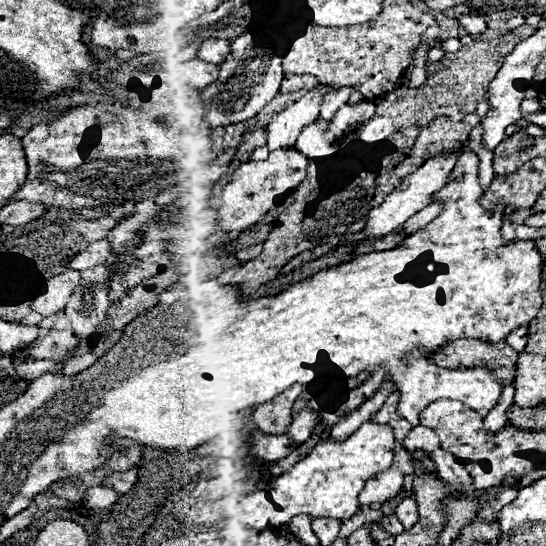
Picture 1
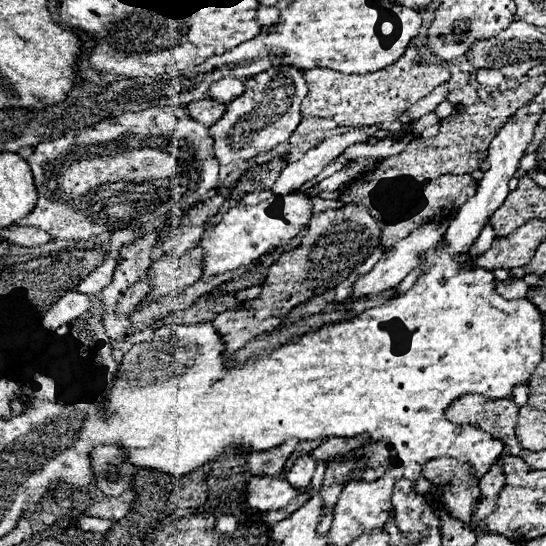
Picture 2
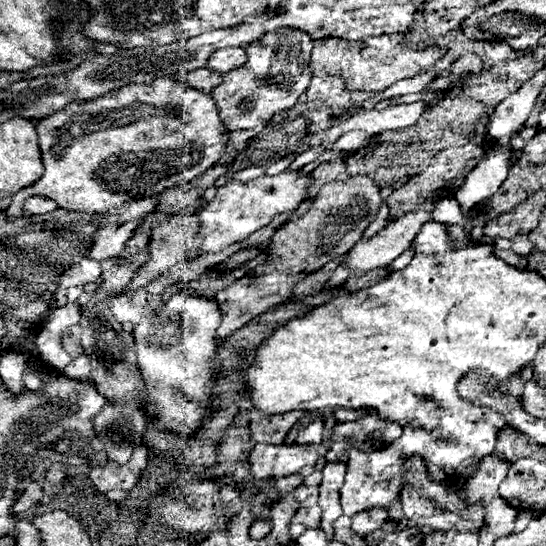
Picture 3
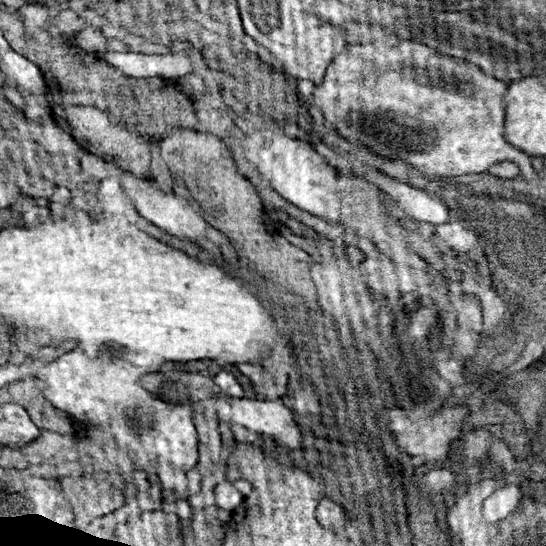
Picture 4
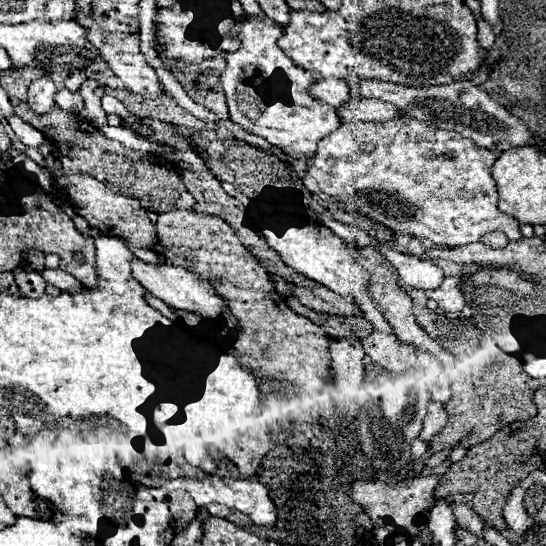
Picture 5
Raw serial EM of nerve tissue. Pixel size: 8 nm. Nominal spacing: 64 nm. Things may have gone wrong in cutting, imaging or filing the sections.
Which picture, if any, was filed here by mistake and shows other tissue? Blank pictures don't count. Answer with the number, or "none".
none

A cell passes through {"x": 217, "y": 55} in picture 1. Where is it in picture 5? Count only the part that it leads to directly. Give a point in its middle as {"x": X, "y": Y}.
{"x": 335, "y": 93}

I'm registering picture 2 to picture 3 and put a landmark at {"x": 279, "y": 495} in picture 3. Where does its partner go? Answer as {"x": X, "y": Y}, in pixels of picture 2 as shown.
{"x": 272, "y": 527}

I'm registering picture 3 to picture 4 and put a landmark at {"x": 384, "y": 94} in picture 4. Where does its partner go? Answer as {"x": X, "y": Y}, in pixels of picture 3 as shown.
{"x": 157, "y": 137}

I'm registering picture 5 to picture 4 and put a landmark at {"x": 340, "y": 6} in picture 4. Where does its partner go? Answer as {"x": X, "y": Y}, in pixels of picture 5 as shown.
{"x": 328, "y": 84}

